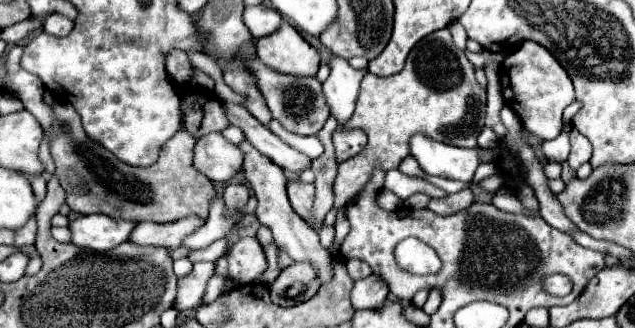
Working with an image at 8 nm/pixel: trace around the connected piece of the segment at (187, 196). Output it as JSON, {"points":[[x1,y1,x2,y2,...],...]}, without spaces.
{"points":[[53,103,53,139,49,143,51,157,55,159,55,175,61,187,67,191,67,205,75,213,103,213,109,217,123,217,133,221,155,221,171,223,187,215,199,215,207,219,211,201,217,199,215,185,205,179,193,167,193,147,195,137,185,129,175,133,161,157,151,167,133,167,111,155,103,145,95,147,95,141,81,127,81,117,71,103]]}

